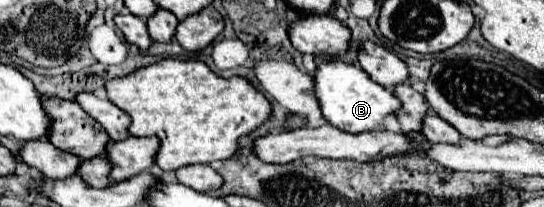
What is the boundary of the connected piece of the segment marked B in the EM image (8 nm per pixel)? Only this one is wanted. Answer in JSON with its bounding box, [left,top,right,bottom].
[314,60,402,132]

